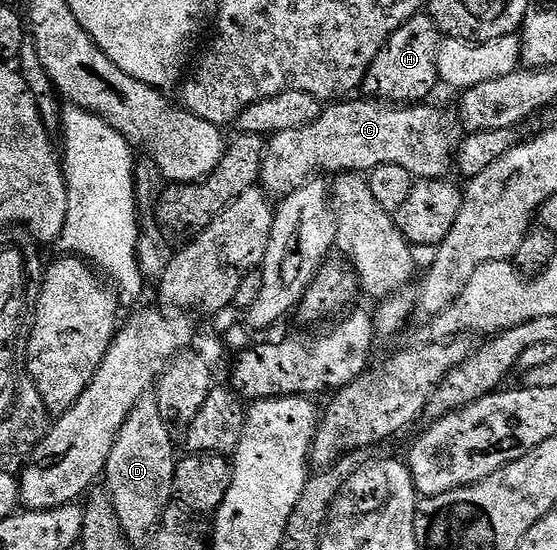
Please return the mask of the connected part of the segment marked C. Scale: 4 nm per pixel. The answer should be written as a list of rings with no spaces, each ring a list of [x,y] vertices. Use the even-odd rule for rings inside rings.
[[[348,97],[342,101],[332,102],[330,105],[324,106],[321,117],[317,117],[317,121],[313,121],[313,125],[305,125],[305,129],[285,129],[285,133],[275,133],[270,136],[269,146],[266,148],[266,155],[263,158],[263,167],[260,169],[261,186],[268,196],[286,197],[293,192],[301,189],[306,183],[312,182],[322,171],[335,171],[334,173],[369,173],[373,169],[377,169],[377,165],[401,165],[405,169],[409,169],[409,173],[415,176],[416,180],[425,179],[442,179],[452,170],[453,167],[453,143],[447,136],[447,127],[443,124],[443,115],[435,107],[427,107],[431,105],[388,105],[380,103],[374,99],[366,97]]]

